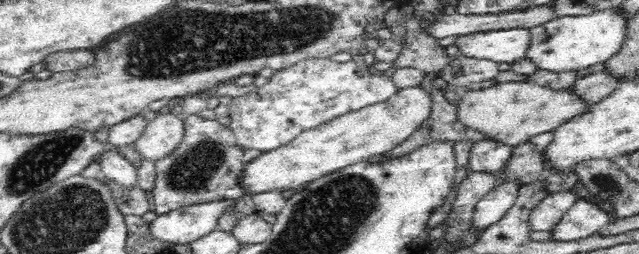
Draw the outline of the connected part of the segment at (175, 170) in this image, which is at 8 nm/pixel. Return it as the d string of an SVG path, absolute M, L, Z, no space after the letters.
M191 114L184 120L183 142L171 154L155 161L156 182L151 192L154 211L158 215L169 214L171 210L190 204L244 197L247 193L247 187L243 185L246 170L260 156L255 150L239 148L231 127L224 126L216 119Z

